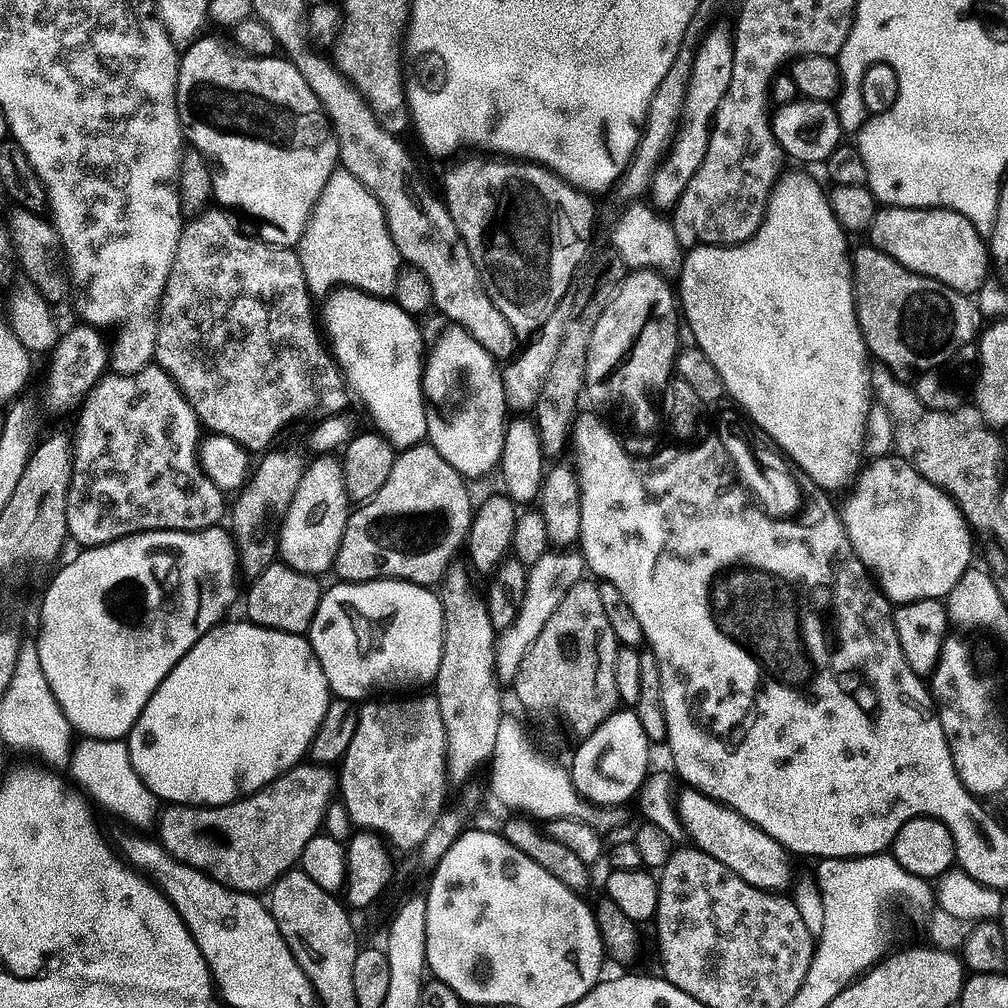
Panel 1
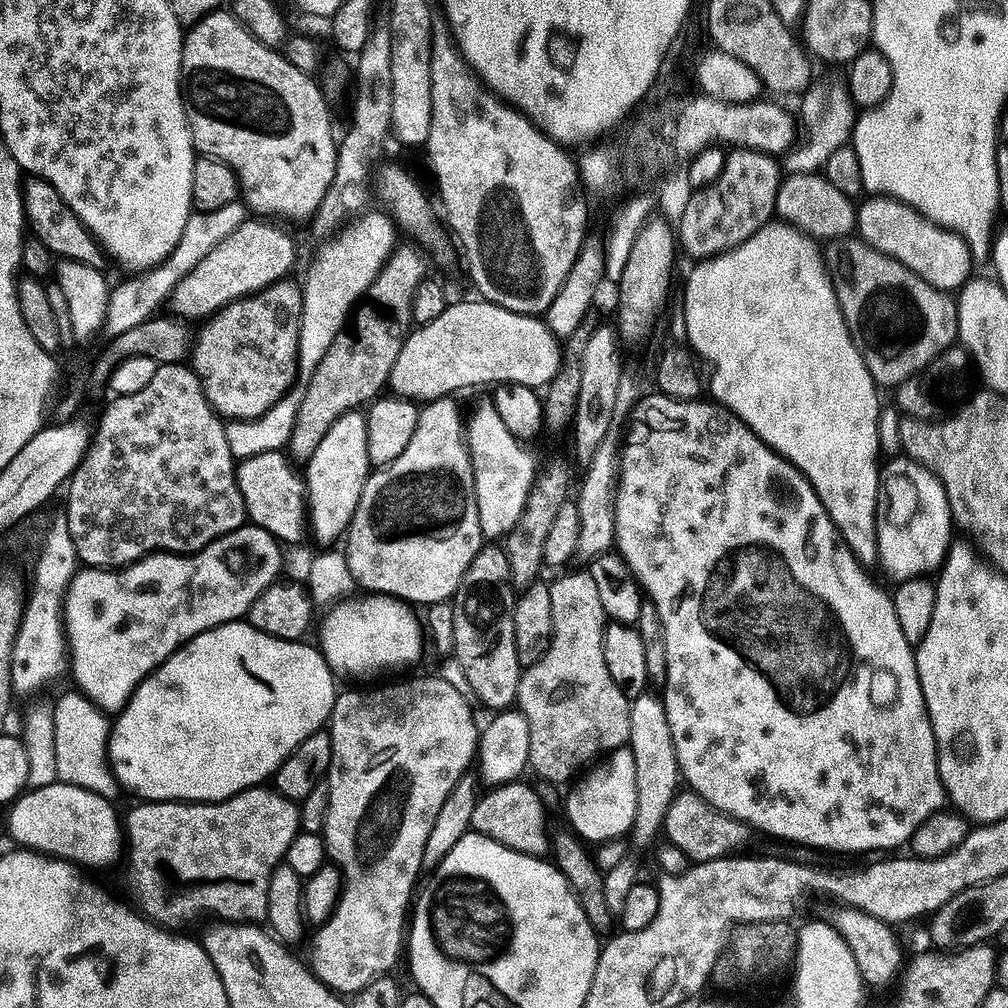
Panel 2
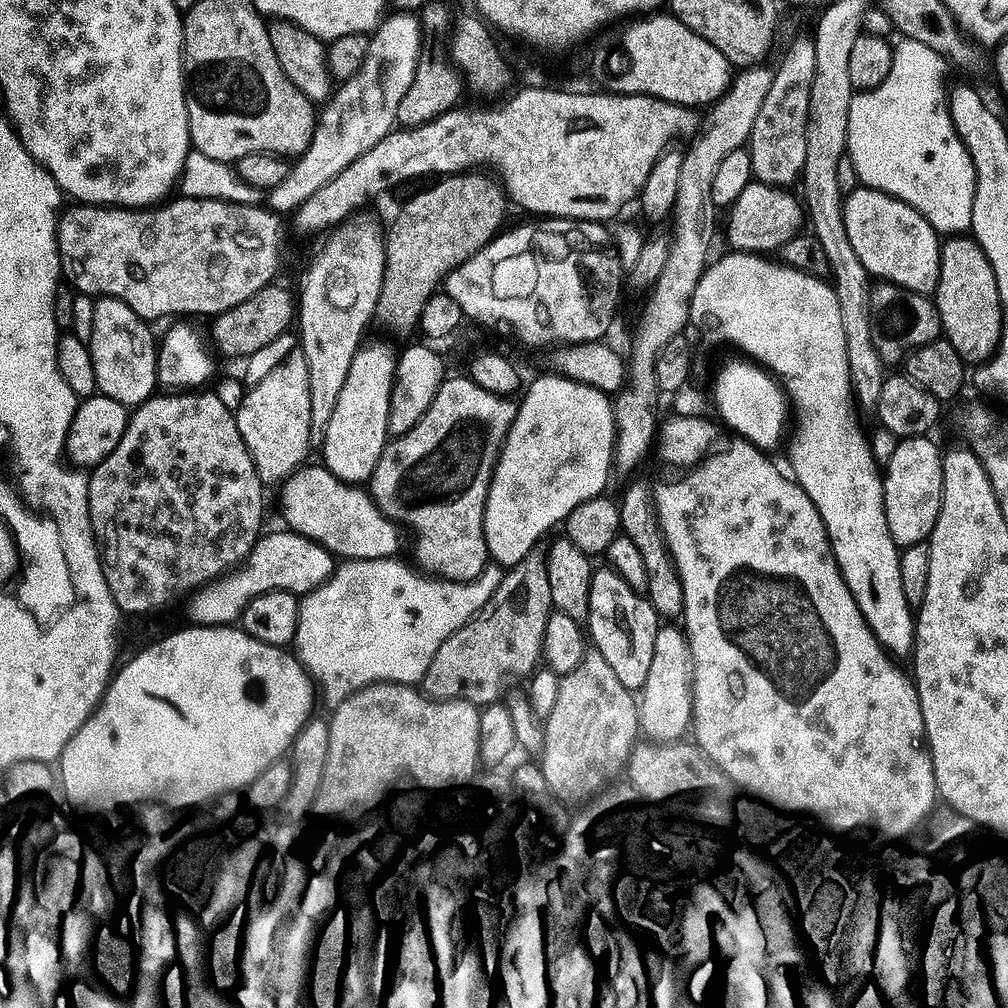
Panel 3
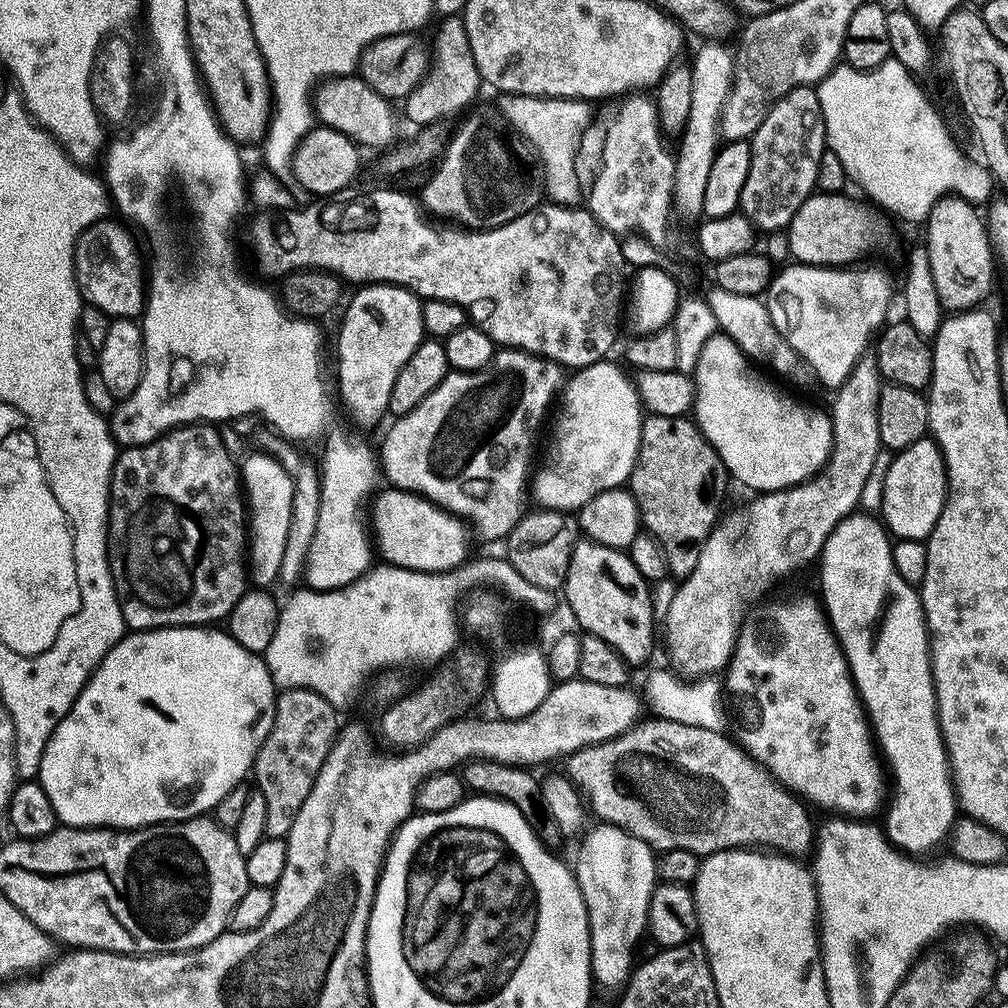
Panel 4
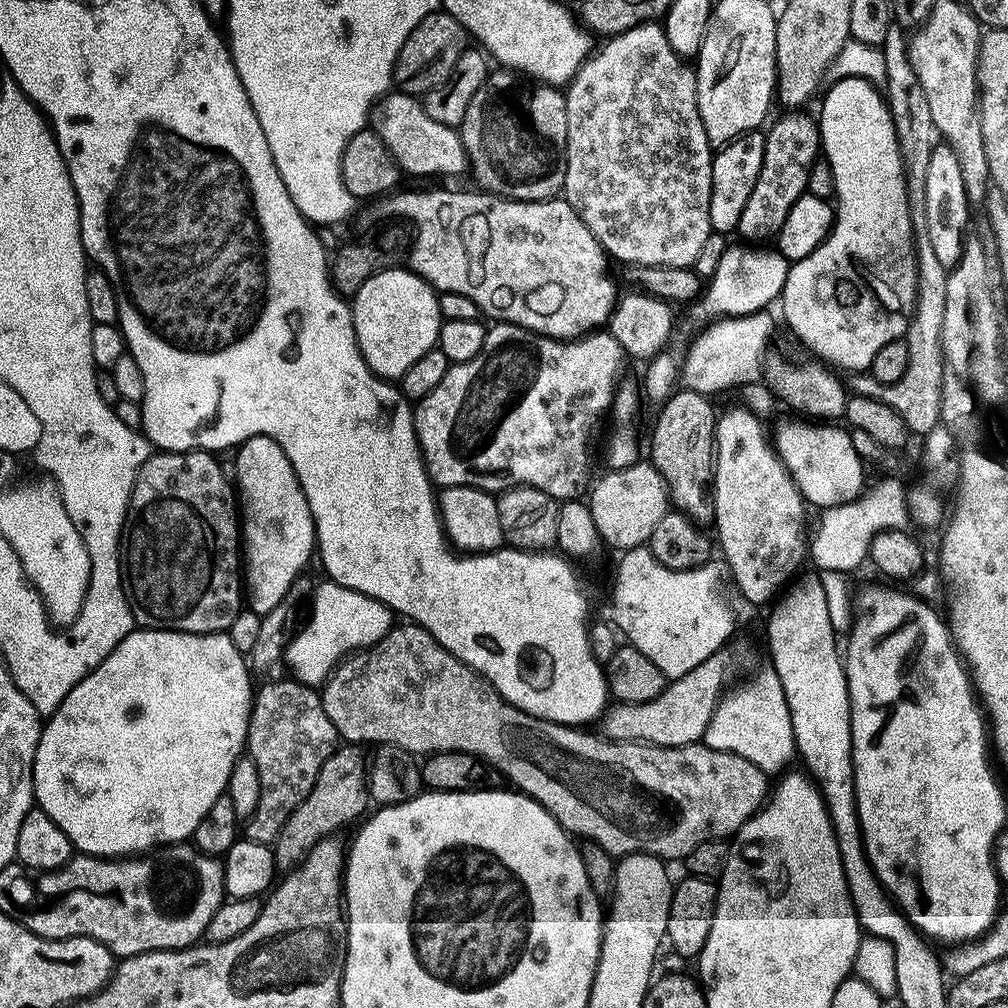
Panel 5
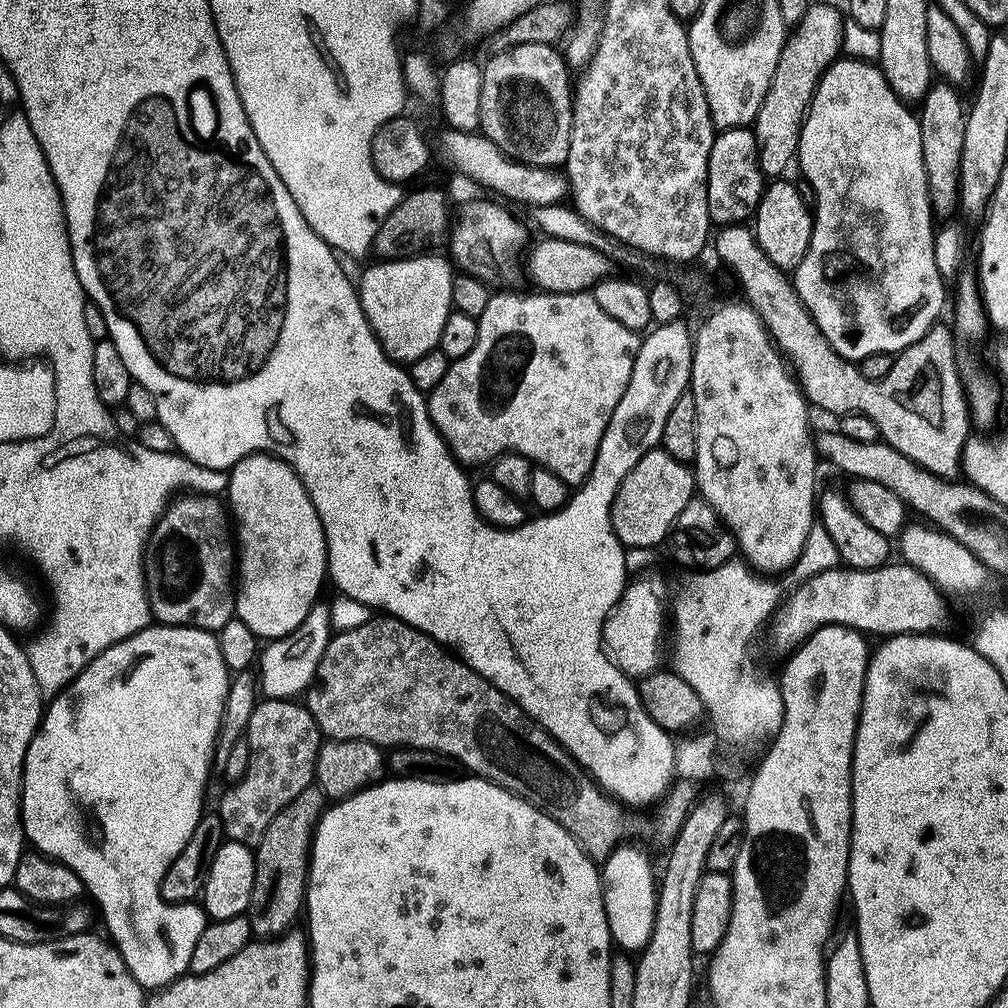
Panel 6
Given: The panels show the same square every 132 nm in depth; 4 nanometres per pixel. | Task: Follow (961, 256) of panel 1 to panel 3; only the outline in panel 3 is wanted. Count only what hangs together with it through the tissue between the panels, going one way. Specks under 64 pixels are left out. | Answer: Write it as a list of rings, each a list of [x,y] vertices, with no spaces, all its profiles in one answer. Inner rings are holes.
[[[858,187],[844,202],[846,232],[862,266],[872,278],[931,297],[940,281],[942,236],[916,208],[873,188]]]

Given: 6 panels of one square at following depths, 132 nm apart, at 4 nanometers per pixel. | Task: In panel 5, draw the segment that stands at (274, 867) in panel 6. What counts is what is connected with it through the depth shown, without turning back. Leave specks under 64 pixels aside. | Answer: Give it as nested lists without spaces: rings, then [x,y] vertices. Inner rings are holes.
[[[356,746],[341,747],[328,759],[326,766],[322,766],[318,782],[314,790],[310,790],[310,798],[306,798],[306,802],[302,802],[302,806],[294,810],[280,837],[276,839],[276,867],[281,873],[287,874],[297,868],[316,846],[323,840],[333,837],[343,824],[355,825],[369,811],[370,793],[366,787],[366,760],[364,764],[360,752],[361,749]]]

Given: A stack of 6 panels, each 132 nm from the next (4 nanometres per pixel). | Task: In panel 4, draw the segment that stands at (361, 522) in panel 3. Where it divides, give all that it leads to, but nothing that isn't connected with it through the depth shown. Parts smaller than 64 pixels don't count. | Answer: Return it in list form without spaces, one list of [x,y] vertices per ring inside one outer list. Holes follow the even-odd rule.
[[[389,487],[388,492],[381,491],[375,497],[376,509],[371,509],[370,524],[374,529],[374,544],[378,549],[385,565],[411,572],[454,572],[457,568],[463,568],[469,563],[468,536],[470,540],[470,528],[465,521],[458,516],[451,516],[445,508],[431,504],[422,496],[415,496],[413,492],[403,492],[400,488]]]

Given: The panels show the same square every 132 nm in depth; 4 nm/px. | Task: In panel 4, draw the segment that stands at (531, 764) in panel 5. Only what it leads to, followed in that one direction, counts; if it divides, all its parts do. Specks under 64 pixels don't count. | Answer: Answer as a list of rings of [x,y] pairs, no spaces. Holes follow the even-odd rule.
[[[657,718],[649,719],[637,724],[635,728],[629,730],[625,736],[620,736],[617,740],[590,748],[583,748],[581,752],[576,752],[567,757],[566,765],[568,764],[568,770],[566,770],[566,776],[582,793],[591,815],[593,817],[596,815],[597,821],[626,830],[634,838],[646,842],[660,854],[673,852],[674,850],[690,850],[695,856],[705,858],[719,852],[749,849],[771,850],[773,853],[786,857],[804,858],[808,851],[811,853],[817,847],[818,828],[815,823],[812,825],[812,816],[804,809],[806,806],[801,797],[789,792],[771,772],[767,772],[760,767],[731,735],[728,735],[728,737],[723,731],[715,732],[714,730],[700,729],[698,726],[680,725],[674,721],[659,720]]]

